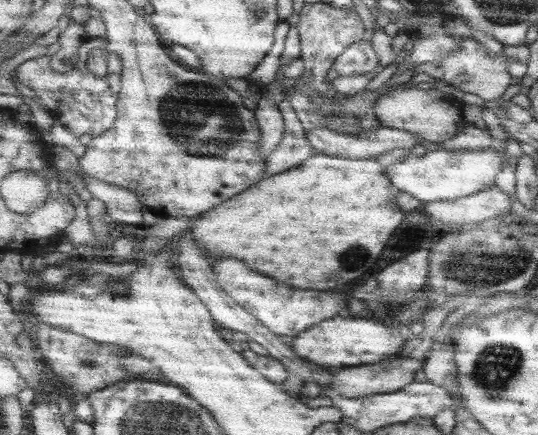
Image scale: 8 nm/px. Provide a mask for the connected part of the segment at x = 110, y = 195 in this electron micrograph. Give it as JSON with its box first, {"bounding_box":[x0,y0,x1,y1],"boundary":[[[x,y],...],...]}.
{"bounding_box":[85,180,145,226],"boundary":[[[85,180],[85,188],[93,194],[93,198],[99,198],[107,206],[113,222],[143,226],[145,200],[141,200],[137,192],[95,180]]]}

